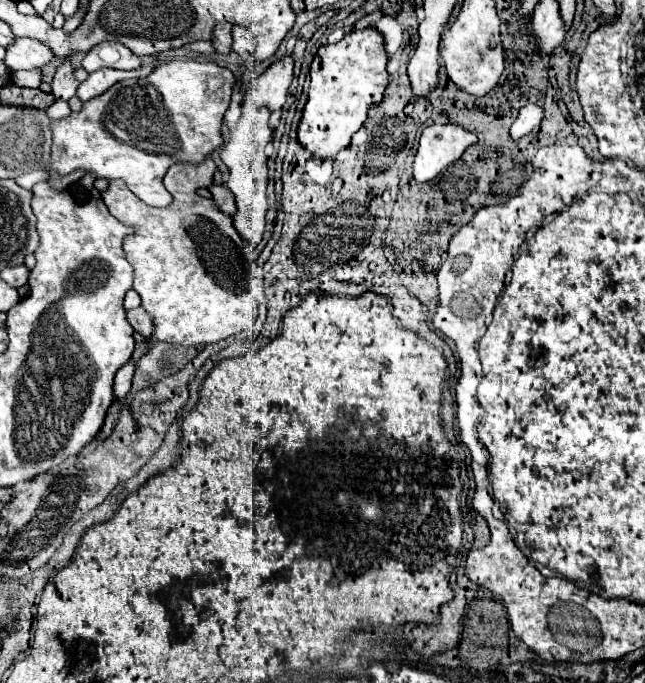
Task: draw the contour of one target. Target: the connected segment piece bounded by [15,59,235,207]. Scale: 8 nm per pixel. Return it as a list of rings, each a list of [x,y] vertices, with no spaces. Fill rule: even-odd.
[[[193,59],[189,61],[169,61],[161,63],[153,73],[141,79],[129,79],[119,81],[109,91],[99,95],[97,99],[91,99],[83,103],[81,111],[71,113],[63,119],[51,121],[51,159],[45,165],[45,169],[29,171],[25,175],[15,177],[15,181],[23,189],[33,189],[35,183],[47,181],[51,173],[57,175],[69,175],[77,169],[93,175],[95,179],[107,179],[117,181],[123,179],[127,187],[141,197],[143,203],[155,205],[155,207],[167,207],[171,203],[171,193],[163,185],[163,177],[171,165],[177,163],[193,163],[199,165],[209,153],[213,153],[217,147],[221,147],[221,119],[227,111],[227,105],[231,101],[231,89],[233,89],[235,77],[229,69],[219,67],[215,63],[197,63]]]

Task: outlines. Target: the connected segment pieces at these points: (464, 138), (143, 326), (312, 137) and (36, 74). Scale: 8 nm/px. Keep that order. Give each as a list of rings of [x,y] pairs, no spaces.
[[[429,125],[423,129],[413,163],[417,183],[429,183],[449,169],[477,137],[459,125]]]
[[[143,307],[131,309],[127,311],[127,321],[133,325],[133,329],[137,333],[141,333],[143,337],[151,337],[153,335],[153,321],[149,317],[149,313]]]
[[[375,27],[349,33],[335,45],[323,45],[311,63],[309,97],[307,97],[307,105],[303,109],[303,117],[297,129],[299,145],[307,149],[311,155],[321,157],[321,159],[333,159],[341,149],[349,147],[351,135],[359,131],[363,127],[363,121],[367,119],[367,109],[373,103],[379,103],[383,99],[383,91],[389,81],[387,62],[388,55],[383,47],[383,37]]]
[[[31,69],[31,71],[15,71],[13,73],[13,83],[17,87],[31,87],[37,89],[41,85],[41,71],[39,69]]]

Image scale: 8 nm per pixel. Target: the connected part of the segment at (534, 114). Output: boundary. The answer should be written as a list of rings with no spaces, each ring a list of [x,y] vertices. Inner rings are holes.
[[[529,103],[529,105],[521,107],[515,123],[511,125],[511,139],[519,141],[521,137],[529,135],[541,123],[541,119],[543,119],[543,109],[539,105]]]

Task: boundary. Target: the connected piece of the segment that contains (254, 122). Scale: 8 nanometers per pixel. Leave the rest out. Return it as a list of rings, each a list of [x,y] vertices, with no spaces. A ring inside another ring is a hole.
[[[261,107],[255,111],[245,111],[241,119],[229,133],[229,143],[221,149],[221,161],[229,167],[229,181],[227,187],[235,195],[237,213],[233,215],[233,223],[241,237],[247,239],[251,247],[257,247],[265,229],[265,213],[267,213],[267,157],[265,145],[271,141],[271,127],[269,127],[269,109]],[[247,203],[247,209],[245,209]]]

